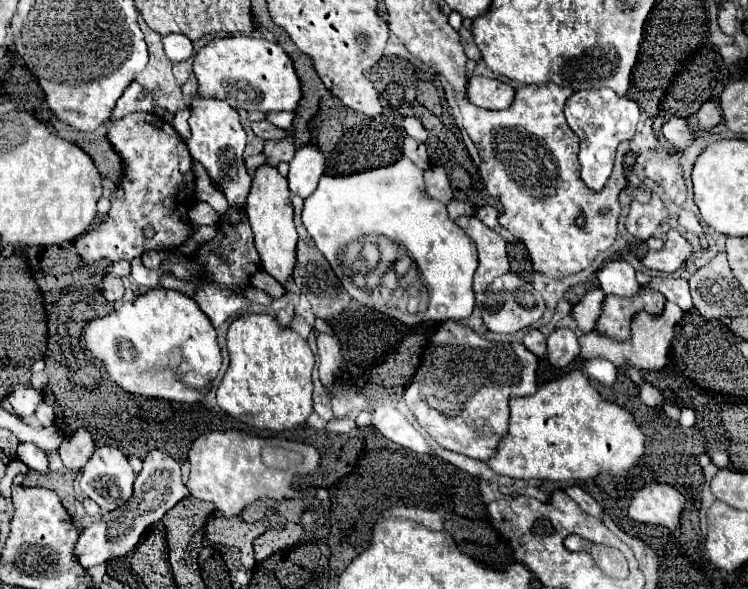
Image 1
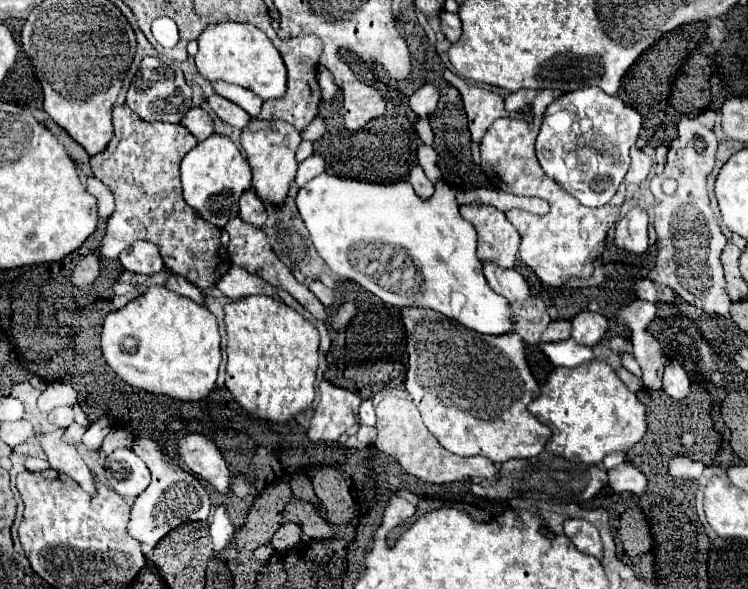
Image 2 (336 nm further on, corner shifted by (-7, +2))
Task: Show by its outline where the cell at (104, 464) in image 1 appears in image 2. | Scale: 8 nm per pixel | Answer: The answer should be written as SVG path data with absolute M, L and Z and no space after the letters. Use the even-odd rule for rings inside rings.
M117 449L105 457L107 483L125 499L135 499L151 483L151 473L147 465L131 451Z

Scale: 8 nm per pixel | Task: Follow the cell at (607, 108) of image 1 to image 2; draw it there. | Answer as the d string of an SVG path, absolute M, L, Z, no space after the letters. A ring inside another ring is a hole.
M583 87L555 99L547 109L535 143L537 161L581 205L603 207L629 169L629 149L641 131L641 115L599 87Z

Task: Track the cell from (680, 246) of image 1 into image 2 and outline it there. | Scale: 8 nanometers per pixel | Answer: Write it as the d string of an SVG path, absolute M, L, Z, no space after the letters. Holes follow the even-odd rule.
M705 111L699 117L683 117L677 125L677 137L673 139L665 171L651 181L651 191L655 195L655 231L657 231L657 261L649 279L673 289L683 301L697 305L705 311L727 315L731 299L725 289L721 251L727 245L727 237L721 233L719 223L713 215L707 195L707 175L715 167L719 141L713 133L715 113ZM673 177L677 181L677 191L673 197L661 191L661 181Z

